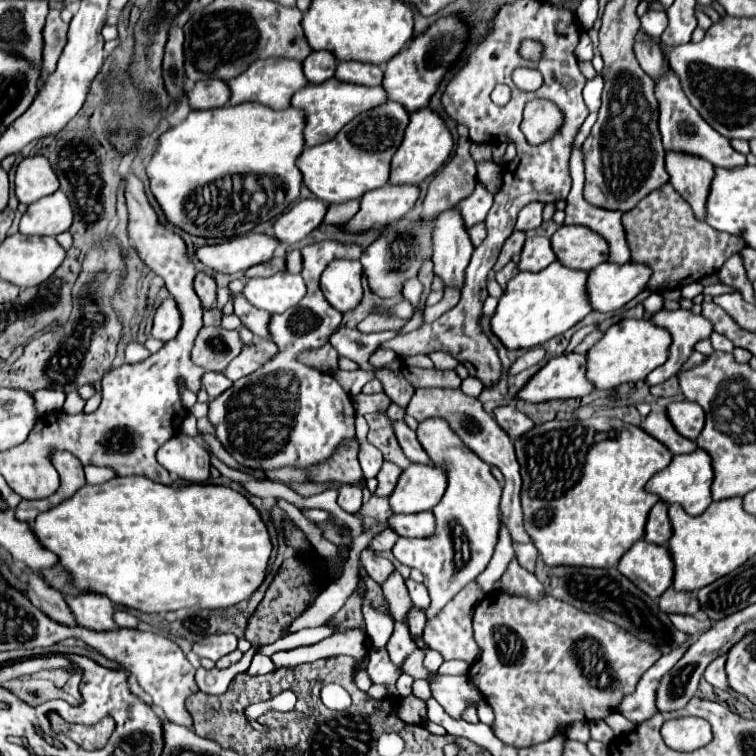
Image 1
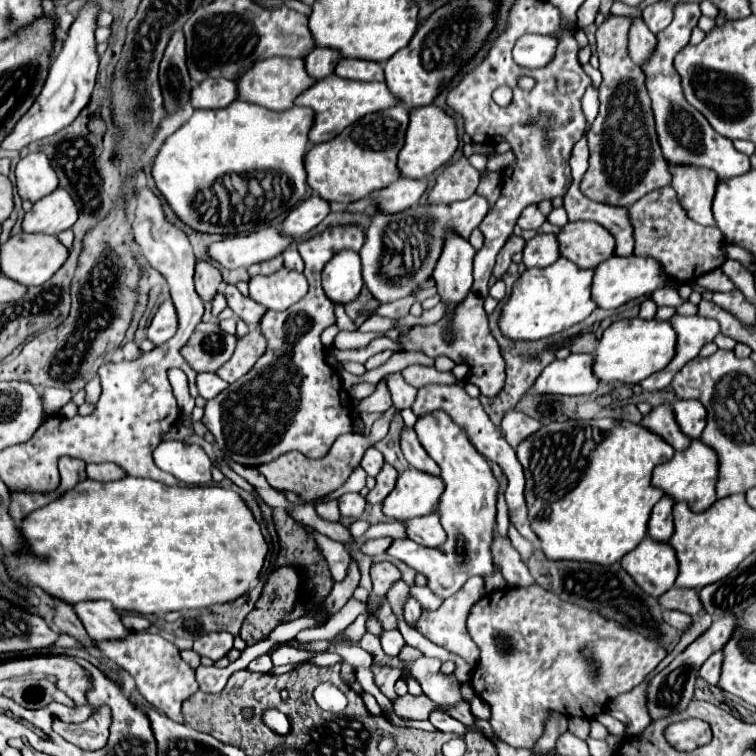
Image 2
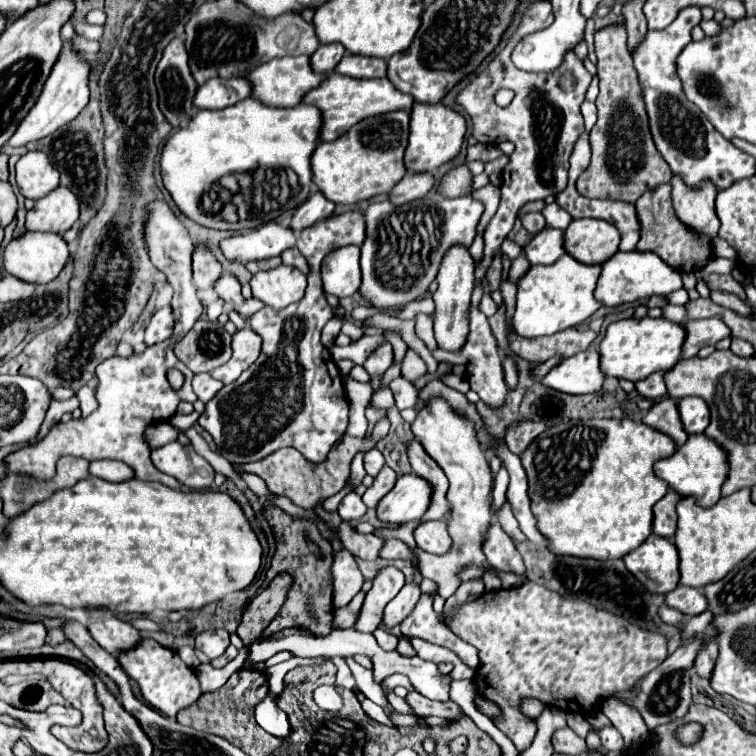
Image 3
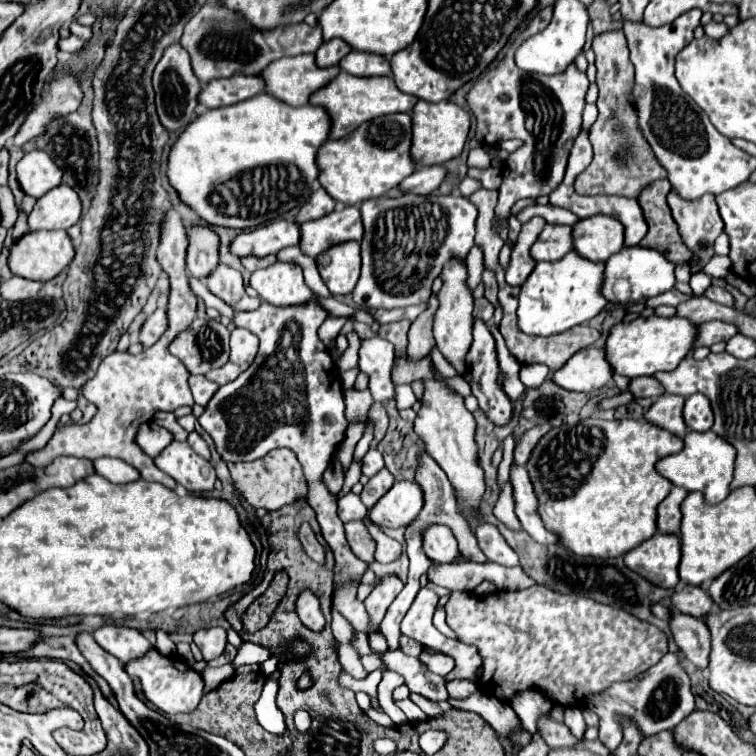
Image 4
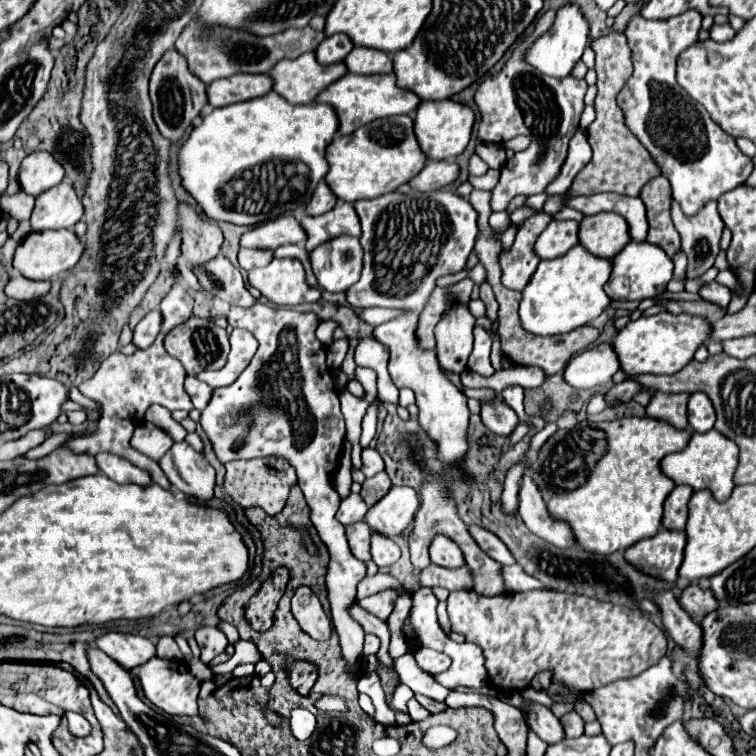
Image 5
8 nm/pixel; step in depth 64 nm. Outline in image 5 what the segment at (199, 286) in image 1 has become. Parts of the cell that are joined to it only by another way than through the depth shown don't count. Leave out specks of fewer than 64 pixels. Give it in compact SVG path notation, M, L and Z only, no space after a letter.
M178 202L180 216L180 238L182 238L182 256L188 264L204 264L220 252L222 230L220 226L198 214L190 204Z

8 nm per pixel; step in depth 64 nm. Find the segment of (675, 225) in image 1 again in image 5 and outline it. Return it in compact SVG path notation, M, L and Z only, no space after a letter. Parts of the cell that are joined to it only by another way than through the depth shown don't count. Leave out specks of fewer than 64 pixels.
M664 176L652 178L640 192L640 198L646 204L648 210L648 242L660 246L668 256L674 256L680 250L680 236L672 224L670 218L670 204L672 204L672 192L670 184Z

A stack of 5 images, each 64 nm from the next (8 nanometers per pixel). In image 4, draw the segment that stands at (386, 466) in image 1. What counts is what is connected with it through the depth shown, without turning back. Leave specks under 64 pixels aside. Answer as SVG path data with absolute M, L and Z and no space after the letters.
M386 468L380 470L376 476L372 476L368 480L368 484L364 484L364 490L360 494L362 502L366 504L366 508L372 508L392 488L392 484L394 484L394 478Z

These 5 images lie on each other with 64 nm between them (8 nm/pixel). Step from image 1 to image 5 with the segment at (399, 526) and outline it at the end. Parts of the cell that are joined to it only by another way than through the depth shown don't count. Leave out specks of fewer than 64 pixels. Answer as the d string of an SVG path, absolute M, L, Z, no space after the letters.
M436 536L436 540L432 540L430 560L432 560L432 564L444 566L444 568L464 566L464 556L462 556L460 548L446 536Z

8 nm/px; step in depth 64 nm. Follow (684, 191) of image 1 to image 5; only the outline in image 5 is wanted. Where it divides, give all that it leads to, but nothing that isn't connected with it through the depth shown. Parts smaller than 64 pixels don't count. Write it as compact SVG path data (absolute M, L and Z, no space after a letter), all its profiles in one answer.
M672 202L672 220L680 232L682 250L688 256L686 278L698 278L714 266L720 252L724 222L718 216L716 202L708 202L696 216L684 216L680 206Z

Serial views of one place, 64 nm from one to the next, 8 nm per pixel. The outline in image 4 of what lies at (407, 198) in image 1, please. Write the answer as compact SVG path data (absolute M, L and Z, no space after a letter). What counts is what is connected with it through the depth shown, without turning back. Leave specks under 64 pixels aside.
M420 166L414 174L410 174L402 184L402 192L414 192L414 194L430 194L434 192L446 178L444 166Z

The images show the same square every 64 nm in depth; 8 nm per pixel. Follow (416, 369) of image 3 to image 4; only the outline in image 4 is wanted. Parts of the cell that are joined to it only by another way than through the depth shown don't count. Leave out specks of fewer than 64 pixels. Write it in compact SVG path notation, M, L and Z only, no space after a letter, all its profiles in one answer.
M432 294L428 300L426 310L412 322L410 332L408 332L408 354L414 360L420 360L430 353L430 349L435 345L434 336L432 336L432 322L434 314L438 310L438 298Z

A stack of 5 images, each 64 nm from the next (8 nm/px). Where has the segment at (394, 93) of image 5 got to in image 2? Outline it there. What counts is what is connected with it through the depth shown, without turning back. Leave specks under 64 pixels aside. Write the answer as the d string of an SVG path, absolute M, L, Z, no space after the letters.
M332 74L332 76L326 76L324 80L318 80L306 92L302 92L296 98L296 104L314 108L316 122L310 130L310 142L320 144L320 142L328 142L328 140L336 138L346 126L354 124L362 116L384 110L384 108L390 108L390 106L396 106L396 104L400 104L400 100L396 100L392 96L392 92L388 92L388 86L384 82L364 84L364 82L356 82L356 80L344 80L336 74Z

